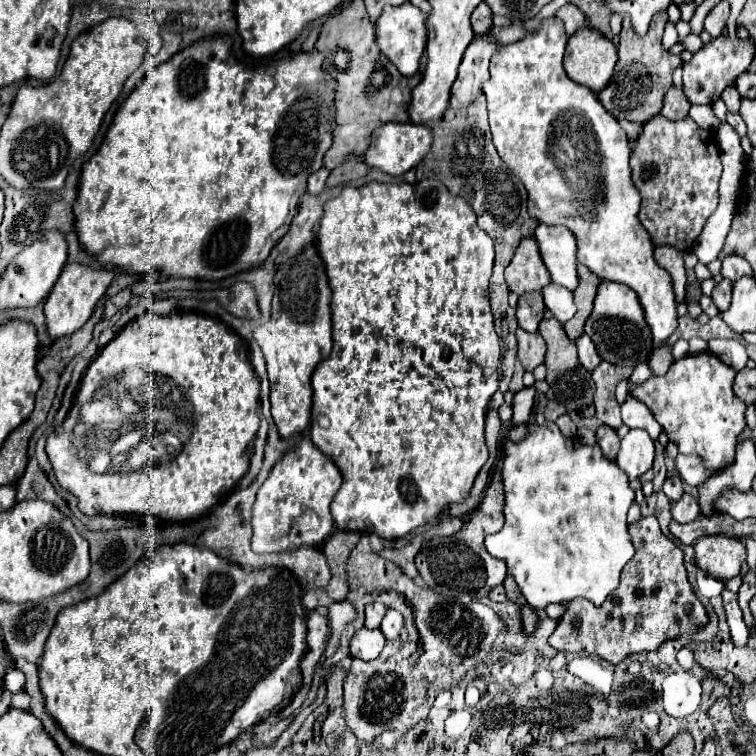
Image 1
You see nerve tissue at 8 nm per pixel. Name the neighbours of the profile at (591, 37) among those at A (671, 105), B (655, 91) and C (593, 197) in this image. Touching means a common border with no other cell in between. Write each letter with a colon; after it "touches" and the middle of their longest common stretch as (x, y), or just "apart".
A: apart
B: touches (614, 69)
C: touches (568, 76)

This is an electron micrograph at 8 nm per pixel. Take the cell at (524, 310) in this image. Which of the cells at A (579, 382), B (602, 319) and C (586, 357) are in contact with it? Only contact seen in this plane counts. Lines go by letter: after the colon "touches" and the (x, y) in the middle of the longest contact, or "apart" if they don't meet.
A: touches (538, 325)
B: apart
C: apart

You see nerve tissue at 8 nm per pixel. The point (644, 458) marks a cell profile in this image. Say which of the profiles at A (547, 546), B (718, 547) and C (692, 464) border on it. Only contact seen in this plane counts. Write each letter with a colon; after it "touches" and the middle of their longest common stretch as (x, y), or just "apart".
A: touches (622, 470)
B: apart
C: apart

